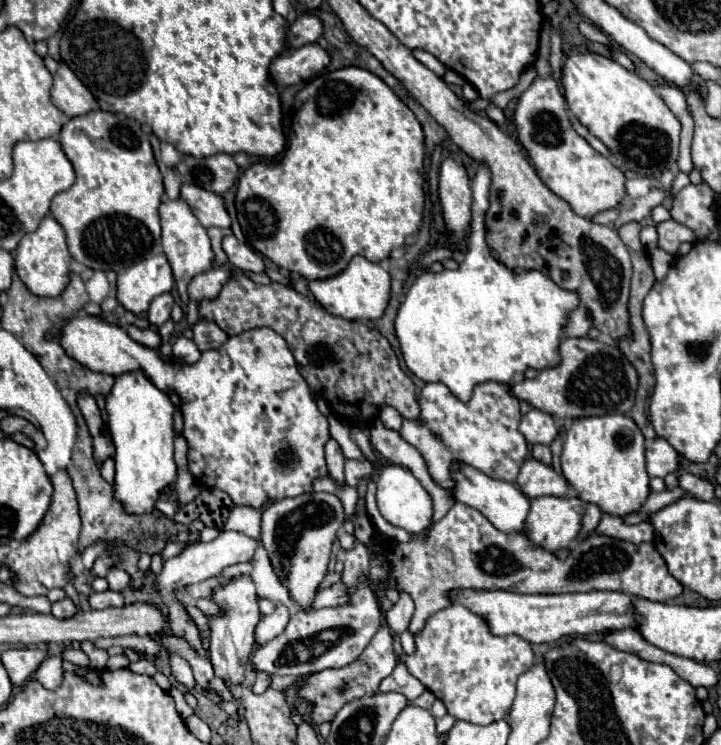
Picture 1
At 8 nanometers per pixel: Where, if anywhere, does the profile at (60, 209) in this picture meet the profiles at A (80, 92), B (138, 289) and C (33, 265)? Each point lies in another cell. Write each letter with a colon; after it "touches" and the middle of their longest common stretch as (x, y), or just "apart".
A: touches (82, 115)
B: touches (135, 262)
C: touches (64, 234)

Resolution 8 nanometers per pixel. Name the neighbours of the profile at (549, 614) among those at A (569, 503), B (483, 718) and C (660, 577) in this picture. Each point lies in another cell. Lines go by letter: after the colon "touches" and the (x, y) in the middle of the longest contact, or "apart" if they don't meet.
A: apart
B: touches (488, 627)
C: touches (535, 593)

